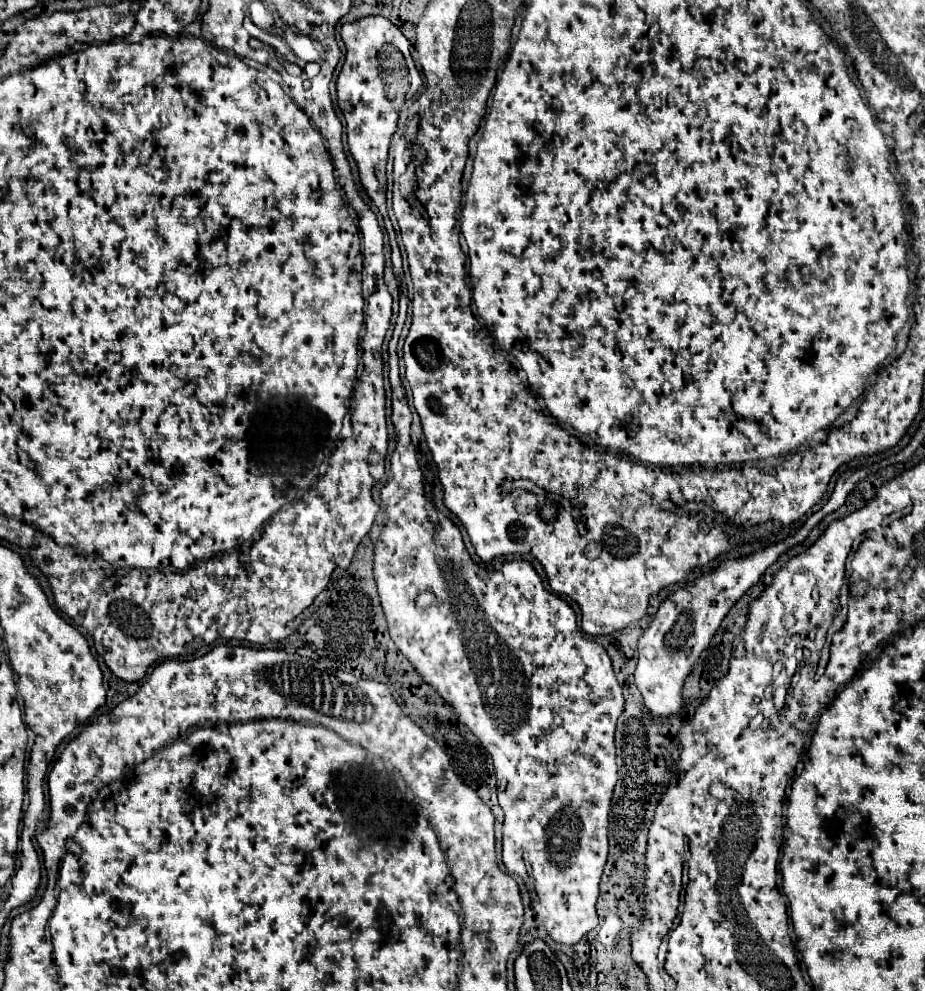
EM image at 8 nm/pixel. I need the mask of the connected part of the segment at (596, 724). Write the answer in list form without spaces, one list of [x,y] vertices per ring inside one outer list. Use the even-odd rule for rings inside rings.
[[[398,315],[396,319],[396,327],[394,327],[394,335],[388,343],[388,351],[390,351],[390,385],[394,391],[394,427],[398,433],[398,447],[390,459],[392,467],[390,467],[390,479],[388,483],[382,487],[380,497],[382,497],[382,505],[386,505],[386,513],[388,513],[388,523],[382,529],[382,535],[376,543],[376,551],[374,551],[374,577],[376,577],[376,585],[380,597],[380,603],[384,607],[384,615],[388,621],[388,631],[392,641],[396,643],[396,647],[406,655],[406,659],[416,667],[416,671],[422,675],[422,679],[432,685],[458,713],[458,719],[470,727],[470,731],[480,739],[480,743],[488,749],[488,753],[492,755],[494,761],[494,769],[496,769],[496,777],[498,777],[498,803],[504,809],[504,849],[502,849],[502,861],[504,867],[516,875],[522,877],[522,881],[526,883],[530,897],[532,897],[532,907],[536,911],[536,915],[540,919],[544,919],[546,931],[550,933],[550,937],[558,943],[564,945],[574,945],[578,943],[586,933],[590,933],[596,925],[598,925],[598,917],[596,917],[596,899],[598,899],[598,885],[600,885],[600,877],[606,865],[606,855],[608,855],[608,813],[610,813],[610,803],[612,803],[612,791],[616,787],[618,781],[618,769],[616,769],[616,747],[614,747],[614,731],[616,731],[616,721],[624,709],[624,695],[622,689],[616,681],[612,663],[608,653],[604,651],[602,645],[588,641],[582,637],[582,633],[578,631],[576,625],[576,613],[574,609],[560,597],[556,597],[554,593],[546,591],[542,585],[542,579],[538,577],[538,573],[534,571],[534,567],[528,561],[512,561],[512,563],[504,563],[498,571],[490,571],[486,567],[476,565],[462,541],[462,535],[458,531],[458,527],[444,517],[442,513],[435,507],[430,497],[431,491],[426,490],[432,487],[422,477],[420,465],[416,461],[416,453],[414,447],[410,443],[410,423],[412,423],[412,415],[408,409],[408,401],[406,401],[406,393],[404,393],[404,385],[400,379],[400,371],[398,371],[398,355],[396,355],[396,345],[398,345],[398,337],[402,331],[402,325],[406,321],[406,315]]]

